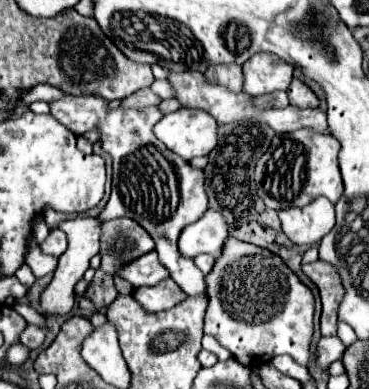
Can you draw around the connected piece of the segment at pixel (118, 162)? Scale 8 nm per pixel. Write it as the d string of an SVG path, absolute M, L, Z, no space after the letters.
M65 95L61 101L51 103L51 115L71 130L82 135L94 128L101 129L103 149L113 157L113 191L101 211L101 219L129 217L135 219L155 241L161 265L169 271L175 283L187 295L205 293L205 275L177 249L179 229L199 219L207 211L207 195L203 189L203 171L193 169L179 155L171 153L155 135L153 125L163 117L157 107L147 109L107 109L107 101L97 95Z

